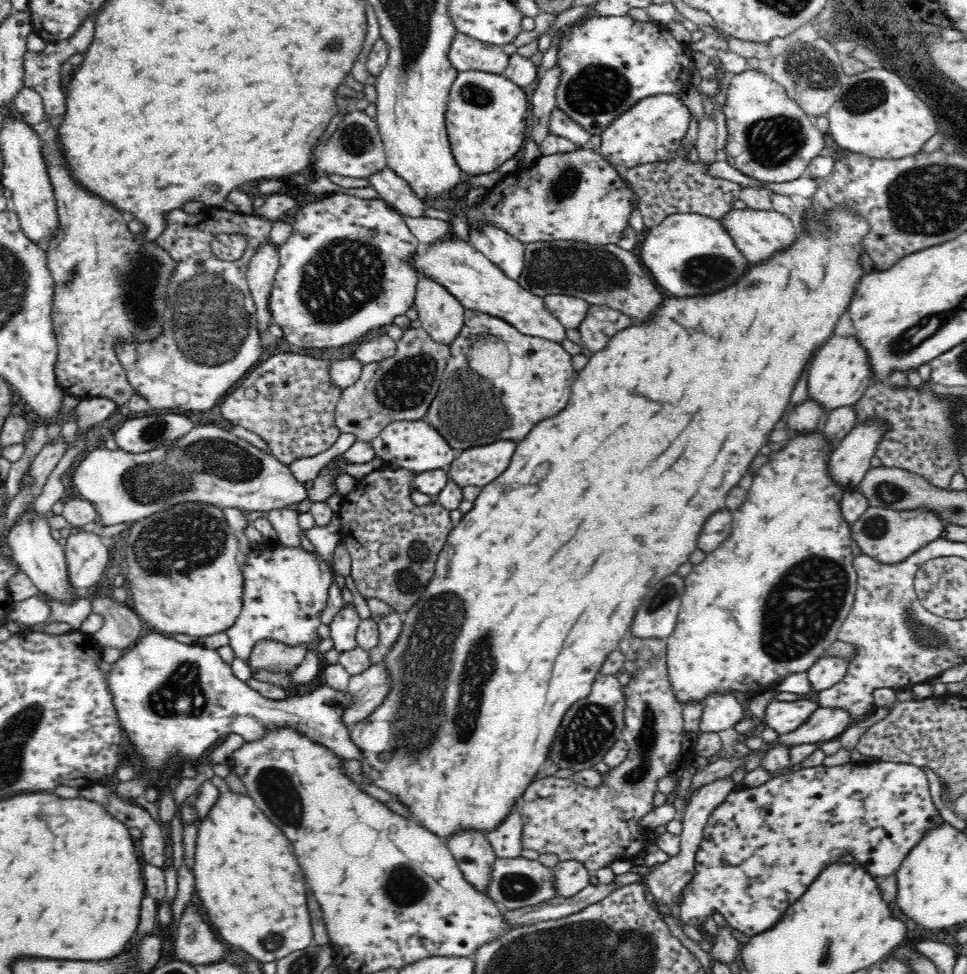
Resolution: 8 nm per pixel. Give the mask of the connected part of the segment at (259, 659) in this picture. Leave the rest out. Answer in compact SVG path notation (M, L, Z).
M263 638L253 648L250 667L265 668L271 672L287 671L302 664L308 648L290 646L280 641Z

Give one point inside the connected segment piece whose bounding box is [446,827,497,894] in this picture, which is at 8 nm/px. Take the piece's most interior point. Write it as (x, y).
(474, 853)

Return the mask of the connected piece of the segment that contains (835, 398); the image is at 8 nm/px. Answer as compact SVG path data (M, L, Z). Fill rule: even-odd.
M834 336L812 360L805 383L809 400L813 400L824 410L832 411L842 406L855 405L871 384L871 372L865 350L853 336Z

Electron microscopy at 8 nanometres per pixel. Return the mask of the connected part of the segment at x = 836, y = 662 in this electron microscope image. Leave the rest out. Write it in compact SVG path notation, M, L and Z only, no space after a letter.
M820 658L807 671L812 692L822 692L836 686L842 680L848 663L842 658Z

